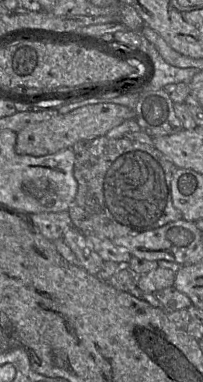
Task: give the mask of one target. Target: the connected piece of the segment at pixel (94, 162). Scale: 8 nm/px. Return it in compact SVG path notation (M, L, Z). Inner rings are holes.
M106 136L92 140L91 145L76 155L74 177L78 184L74 201L68 209L72 227L85 236L113 240L137 235L182 219L171 199L171 180L176 167L153 145L128 140L125 137L110 139Z

